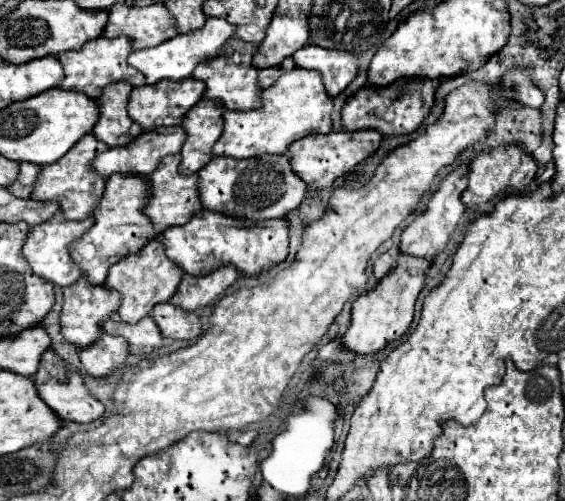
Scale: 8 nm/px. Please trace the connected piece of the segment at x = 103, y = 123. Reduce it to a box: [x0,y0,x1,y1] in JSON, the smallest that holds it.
[92,82,142,148]

